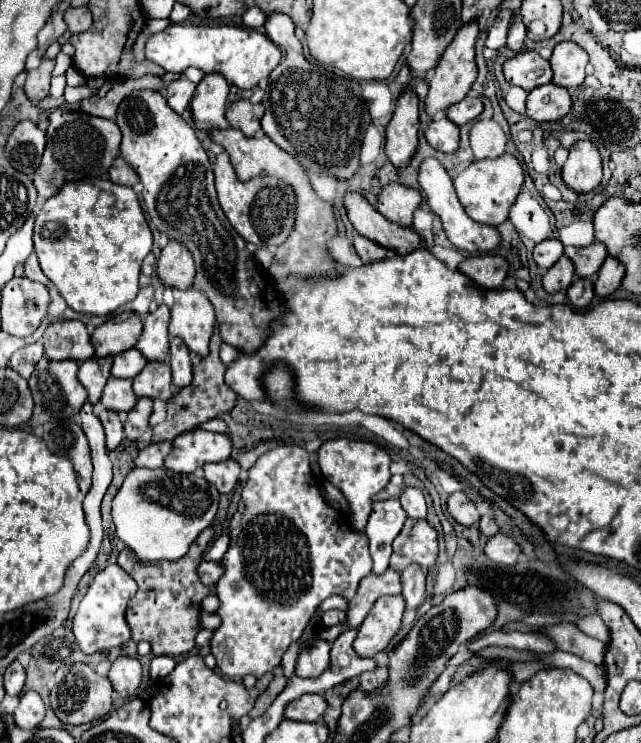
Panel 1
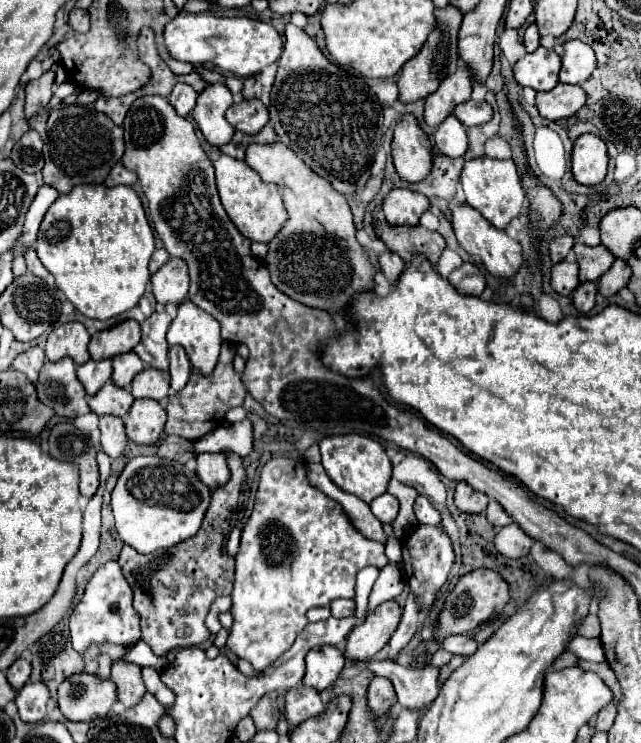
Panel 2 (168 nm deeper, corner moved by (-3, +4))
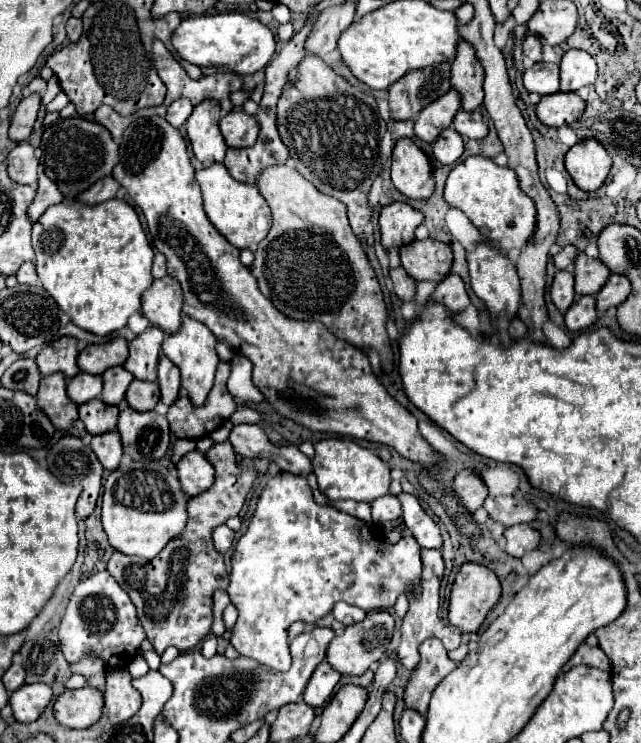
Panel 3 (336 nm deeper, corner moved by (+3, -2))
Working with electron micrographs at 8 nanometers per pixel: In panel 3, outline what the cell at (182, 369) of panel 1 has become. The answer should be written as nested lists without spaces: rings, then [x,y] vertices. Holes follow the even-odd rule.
[[[161,356],[157,374],[159,374],[157,384],[161,388],[161,402],[171,406],[179,398],[179,370],[167,356]]]

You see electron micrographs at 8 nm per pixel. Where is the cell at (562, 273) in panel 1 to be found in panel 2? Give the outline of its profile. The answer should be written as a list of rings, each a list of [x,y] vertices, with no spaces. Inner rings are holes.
[[[567,258],[563,262],[553,264],[553,268],[551,268],[551,288],[557,294],[569,296],[577,286],[579,286],[579,278],[577,278],[577,260],[575,258]]]

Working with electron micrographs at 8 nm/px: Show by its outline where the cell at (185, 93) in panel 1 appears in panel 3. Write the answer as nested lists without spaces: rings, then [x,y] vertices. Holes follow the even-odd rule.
[[[181,98],[181,100],[175,100],[169,108],[167,108],[167,122],[173,126],[173,128],[181,128],[187,118],[191,116],[193,112],[193,104],[189,104],[189,100]]]

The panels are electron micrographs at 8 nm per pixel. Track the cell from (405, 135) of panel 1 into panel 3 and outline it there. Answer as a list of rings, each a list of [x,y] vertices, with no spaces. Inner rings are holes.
[[[409,138],[397,140],[393,148],[391,180],[403,196],[415,200],[425,200],[435,190],[435,178],[429,158]]]

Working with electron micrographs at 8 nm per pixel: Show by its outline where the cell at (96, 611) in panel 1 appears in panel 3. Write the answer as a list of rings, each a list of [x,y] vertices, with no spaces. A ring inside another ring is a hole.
[[[103,570],[75,586],[59,626],[59,640],[61,652],[67,662],[73,664],[79,662],[85,654],[91,654],[95,658],[101,658],[107,670],[111,670],[125,668],[131,662],[131,658],[139,652],[141,642],[145,640],[145,630],[125,590],[119,588],[119,584],[107,570]]]

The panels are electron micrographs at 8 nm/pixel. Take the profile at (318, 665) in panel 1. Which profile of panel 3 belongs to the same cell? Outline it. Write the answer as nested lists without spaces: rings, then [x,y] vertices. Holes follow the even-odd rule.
[[[329,662],[321,664],[321,668],[317,668],[317,672],[313,672],[313,680],[309,680],[309,688],[305,688],[303,700],[313,708],[323,706],[331,698],[333,688],[337,686],[339,678],[341,678],[341,674],[333,672]]]

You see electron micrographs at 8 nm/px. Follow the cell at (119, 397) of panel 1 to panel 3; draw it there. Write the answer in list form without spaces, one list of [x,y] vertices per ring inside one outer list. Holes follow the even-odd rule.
[[[99,398],[79,406],[79,418],[83,420],[85,430],[89,434],[93,434],[93,436],[99,434],[99,432],[103,434],[103,432],[115,430],[117,416],[119,416],[119,408],[117,406],[109,406],[105,402],[101,402]]]

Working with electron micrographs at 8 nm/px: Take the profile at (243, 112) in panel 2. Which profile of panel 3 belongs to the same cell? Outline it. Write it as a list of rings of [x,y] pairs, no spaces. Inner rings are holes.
[[[229,112],[221,118],[219,126],[229,148],[253,146],[259,136],[259,124],[255,116],[247,112]]]

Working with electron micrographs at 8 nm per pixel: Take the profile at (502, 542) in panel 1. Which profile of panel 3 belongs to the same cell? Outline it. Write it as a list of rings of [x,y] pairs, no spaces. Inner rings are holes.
[[[515,524],[505,530],[507,538],[507,554],[521,558],[525,552],[535,550],[539,546],[541,534],[531,526],[531,524]]]

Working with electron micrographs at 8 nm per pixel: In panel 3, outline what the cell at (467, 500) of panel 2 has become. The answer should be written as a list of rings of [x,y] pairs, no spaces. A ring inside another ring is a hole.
[[[467,468],[457,472],[457,476],[453,480],[453,490],[459,496],[461,504],[471,512],[481,508],[489,494],[483,478],[475,470],[467,470]]]

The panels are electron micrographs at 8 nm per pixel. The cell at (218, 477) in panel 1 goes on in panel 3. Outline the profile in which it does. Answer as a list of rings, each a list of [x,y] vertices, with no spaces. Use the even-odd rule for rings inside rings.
[[[199,450],[185,454],[181,460],[177,460],[175,468],[181,490],[189,496],[201,494],[213,484],[213,466],[205,460],[205,456]]]

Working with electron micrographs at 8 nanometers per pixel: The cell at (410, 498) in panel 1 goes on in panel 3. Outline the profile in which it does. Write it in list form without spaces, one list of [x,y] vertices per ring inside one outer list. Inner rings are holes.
[[[397,494],[401,506],[403,506],[403,522],[407,524],[409,532],[413,534],[413,538],[417,540],[417,544],[421,548],[435,548],[439,550],[443,546],[441,540],[441,532],[437,528],[437,524],[423,512],[419,500],[411,494]]]

